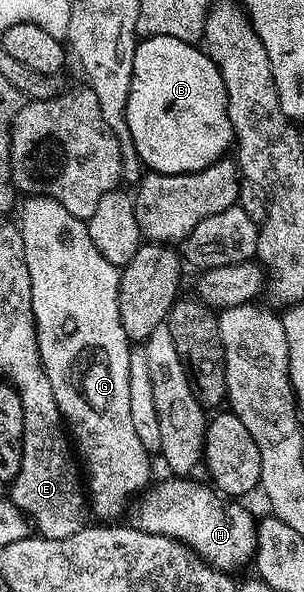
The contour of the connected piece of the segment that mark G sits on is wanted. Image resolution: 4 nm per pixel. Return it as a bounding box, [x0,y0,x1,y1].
[19,196,151,520]

